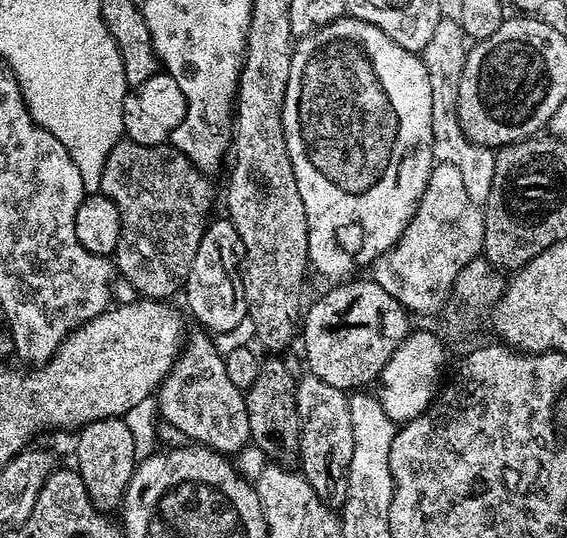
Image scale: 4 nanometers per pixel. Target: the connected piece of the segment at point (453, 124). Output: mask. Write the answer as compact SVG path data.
M442 19L436 26L436 34L432 34L432 42L423 48L420 55L428 70L428 86L432 86L432 146L434 159L456 166L464 178L464 186L468 189L468 198L479 206L485 205L488 194L492 190L492 174L496 174L496 152L482 144L472 142L464 134L460 126L458 99L460 98L460 74L464 70L468 37L458 24L457 19Z

